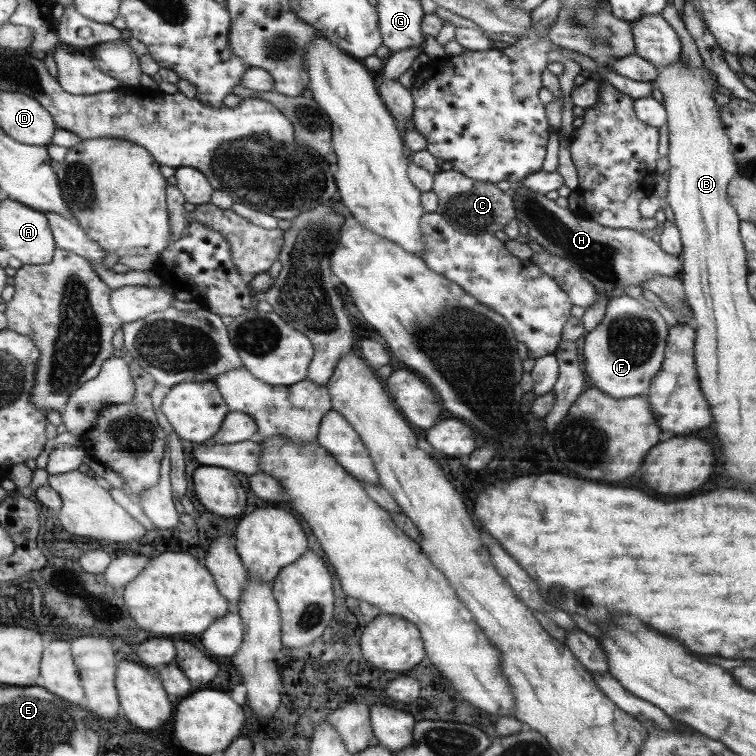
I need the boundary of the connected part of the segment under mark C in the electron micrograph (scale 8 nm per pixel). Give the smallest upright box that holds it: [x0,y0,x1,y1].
[433,169,517,234]

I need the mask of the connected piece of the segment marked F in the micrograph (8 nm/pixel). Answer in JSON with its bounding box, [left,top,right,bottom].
[582,292,669,398]

